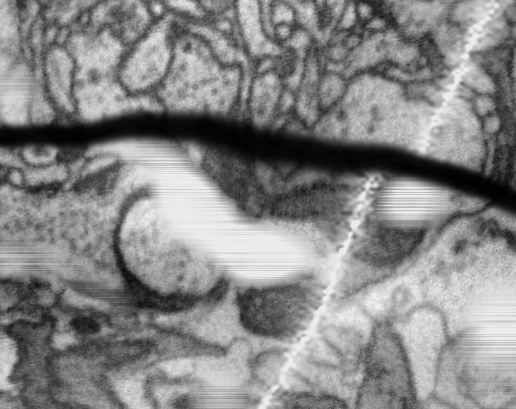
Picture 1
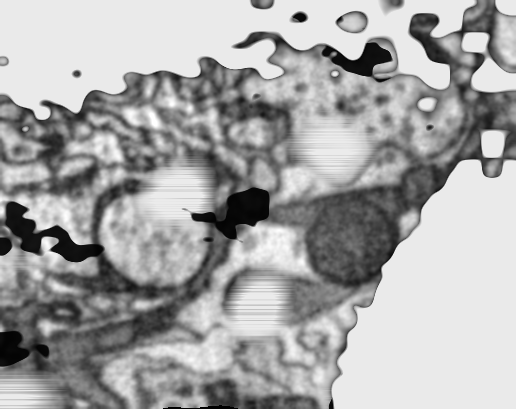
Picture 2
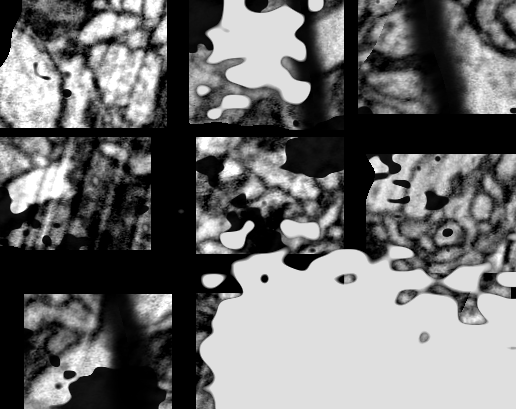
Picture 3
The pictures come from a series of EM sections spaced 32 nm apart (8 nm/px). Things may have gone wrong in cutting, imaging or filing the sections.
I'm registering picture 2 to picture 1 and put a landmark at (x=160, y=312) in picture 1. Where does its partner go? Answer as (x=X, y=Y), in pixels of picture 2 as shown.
(x=140, y=299)

